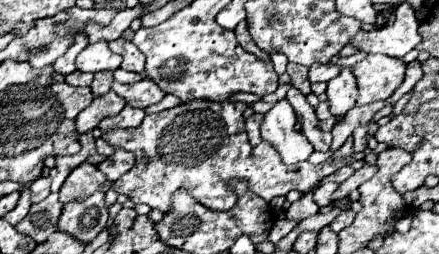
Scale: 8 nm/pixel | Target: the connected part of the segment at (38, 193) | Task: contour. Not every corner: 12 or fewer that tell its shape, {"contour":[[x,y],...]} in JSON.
{"contour":[[39,177],[29,185],[33,203],[45,199],[51,191],[51,177]]}

